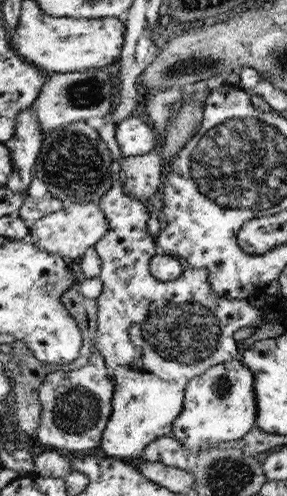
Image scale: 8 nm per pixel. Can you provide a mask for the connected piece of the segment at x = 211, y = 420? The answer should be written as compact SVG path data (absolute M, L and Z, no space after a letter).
M239 360L217 364L191 380L186 388L182 409L182 415L174 422L171 436L190 452L199 453L243 439L243 436L256 427L258 420L254 373Z

